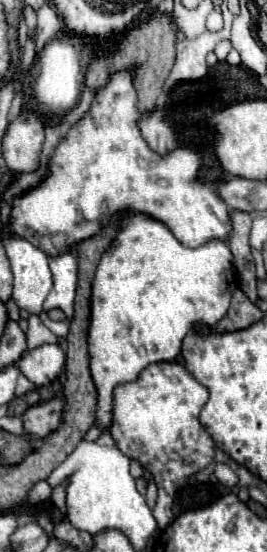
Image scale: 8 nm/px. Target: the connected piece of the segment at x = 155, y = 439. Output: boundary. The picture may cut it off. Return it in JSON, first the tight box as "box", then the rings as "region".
{"box":[109,363,215,529],"region":[[[181,363],[149,365],[137,381],[121,385],[115,391],[113,425],[109,431],[125,455],[141,461],[141,465],[153,473],[159,487],[153,517],[161,529],[173,521],[171,505],[175,491],[183,487],[193,473],[213,463],[215,441],[199,421],[207,399],[209,391]]]}

